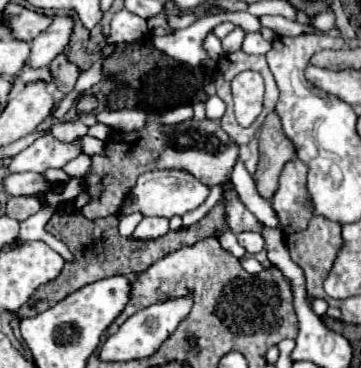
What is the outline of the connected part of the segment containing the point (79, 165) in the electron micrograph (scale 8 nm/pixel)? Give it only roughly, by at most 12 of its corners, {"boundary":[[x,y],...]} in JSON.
{"boundary":[[80,154],[62,170],[72,178],[86,178],[90,156]]}

